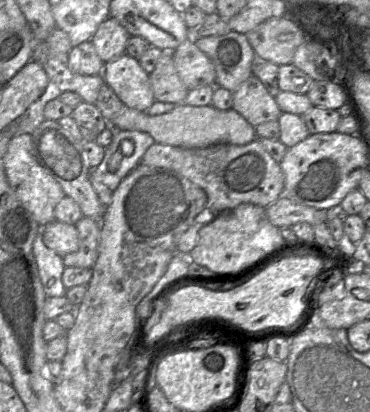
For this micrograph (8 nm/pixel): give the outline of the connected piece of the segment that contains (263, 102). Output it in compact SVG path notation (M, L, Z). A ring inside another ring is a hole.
M251 75L233 91L233 107L252 126L278 120L282 114L275 98L271 96L263 83Z

